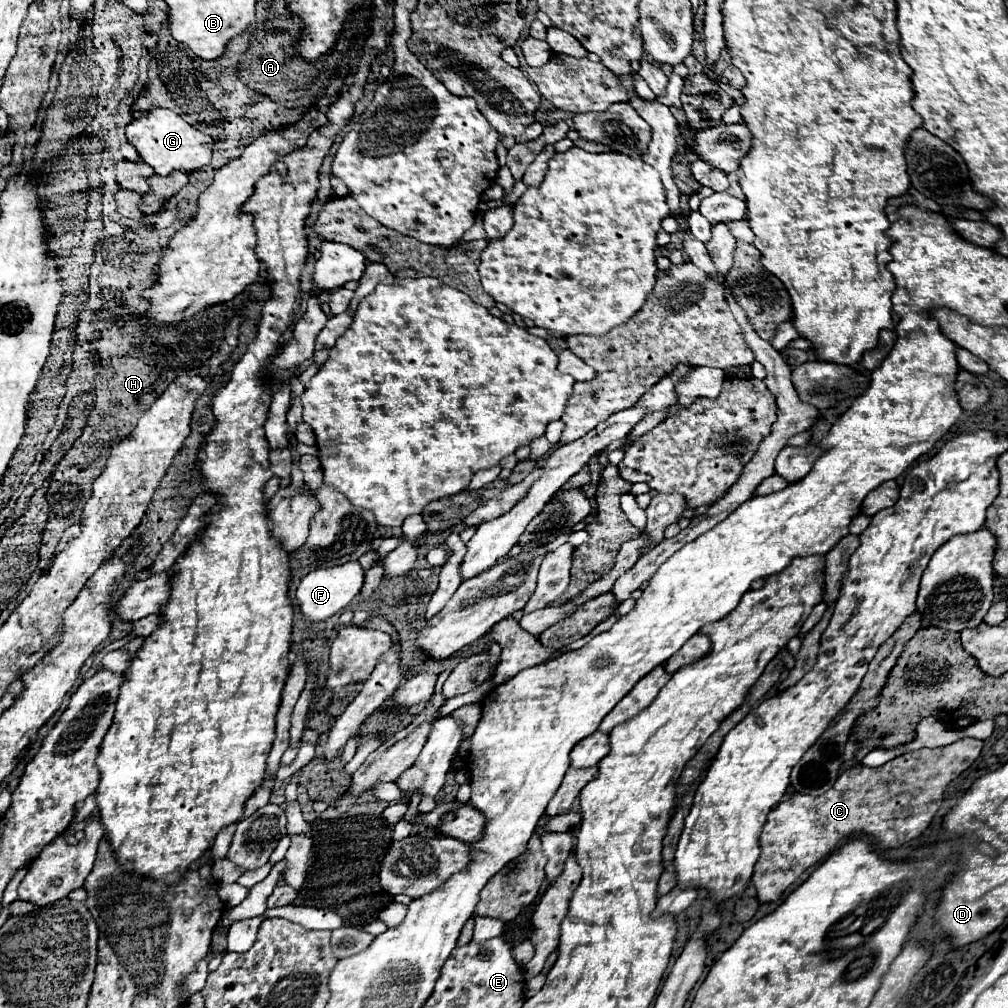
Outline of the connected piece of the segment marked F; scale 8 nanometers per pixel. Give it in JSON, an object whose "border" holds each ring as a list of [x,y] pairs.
{"border":[[[347,562],[343,566],[309,572],[305,578],[301,578],[295,598],[299,602],[303,616],[309,622],[321,622],[321,620],[327,620],[333,614],[345,610],[349,606],[349,602],[359,594],[361,586],[363,586],[363,570],[361,570],[359,562]]]}

